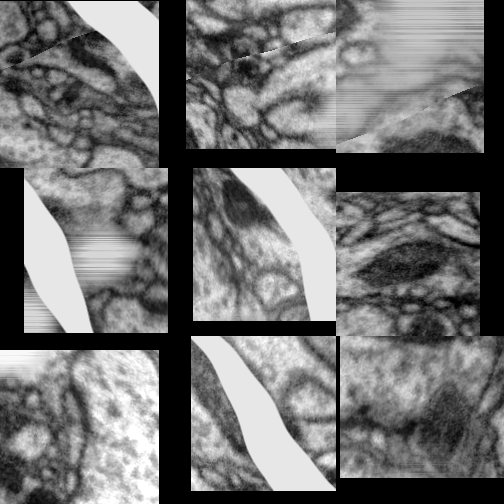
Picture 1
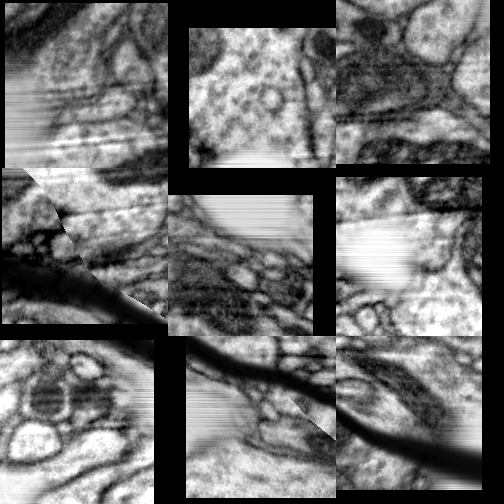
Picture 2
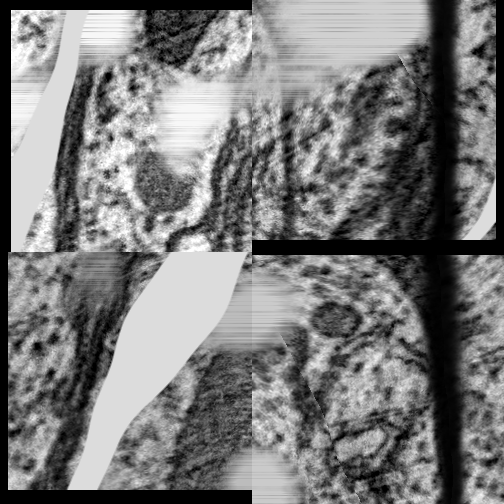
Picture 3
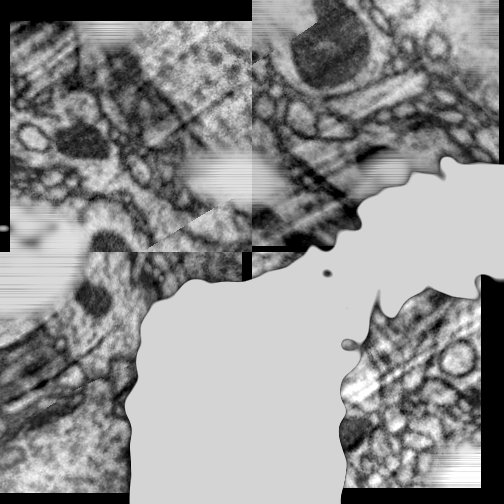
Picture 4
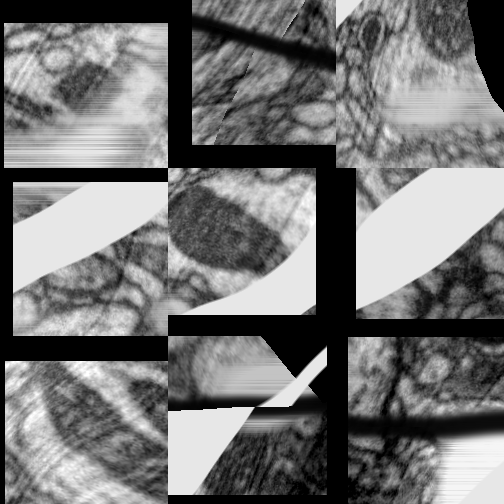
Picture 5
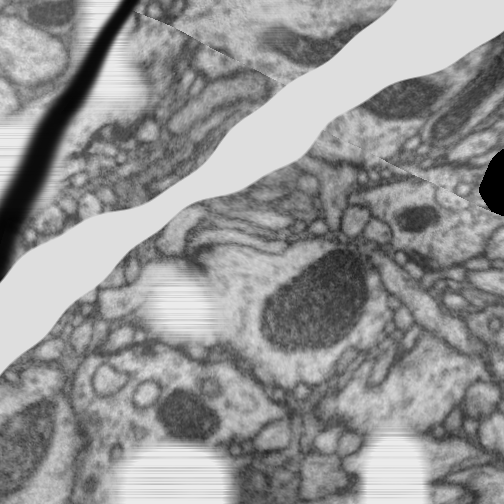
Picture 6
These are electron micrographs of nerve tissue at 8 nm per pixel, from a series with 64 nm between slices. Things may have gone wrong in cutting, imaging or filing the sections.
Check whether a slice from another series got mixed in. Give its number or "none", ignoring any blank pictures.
3

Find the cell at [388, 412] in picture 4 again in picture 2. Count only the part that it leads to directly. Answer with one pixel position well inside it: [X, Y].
[366, 319]

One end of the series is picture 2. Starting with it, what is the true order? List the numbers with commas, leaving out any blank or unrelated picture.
2, 1, 5, 6, 4

